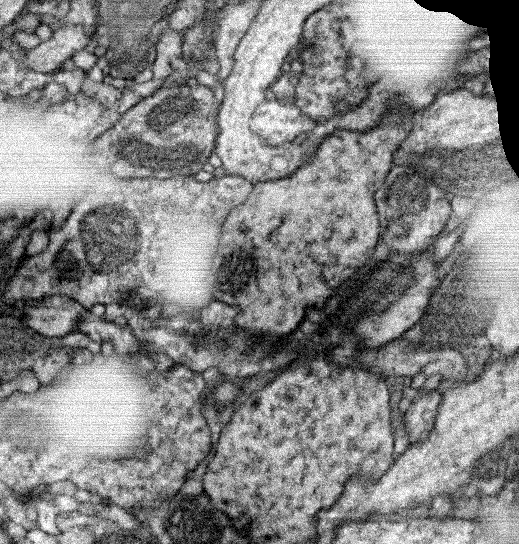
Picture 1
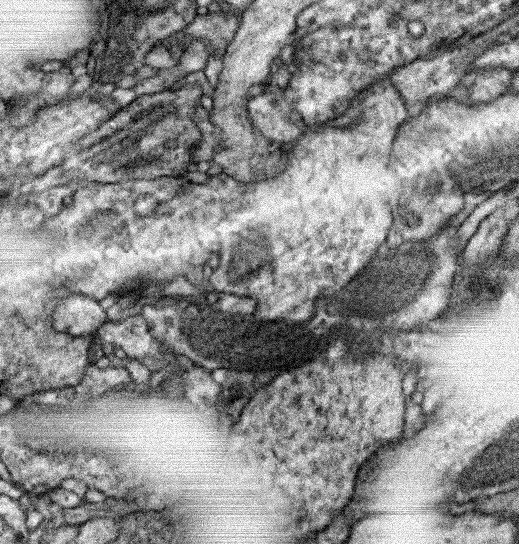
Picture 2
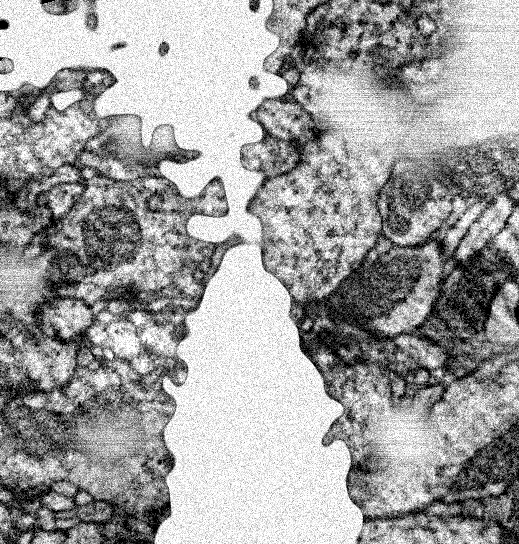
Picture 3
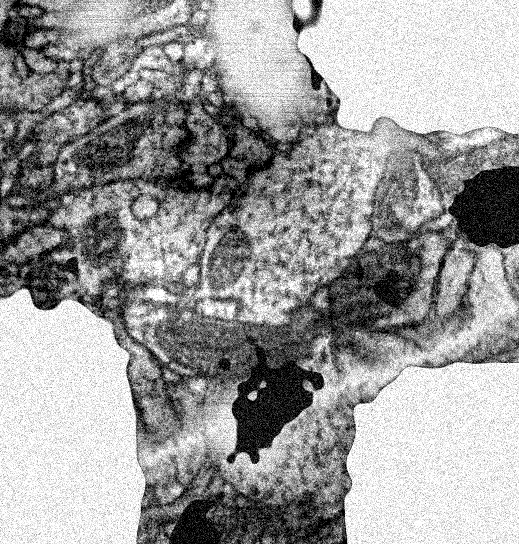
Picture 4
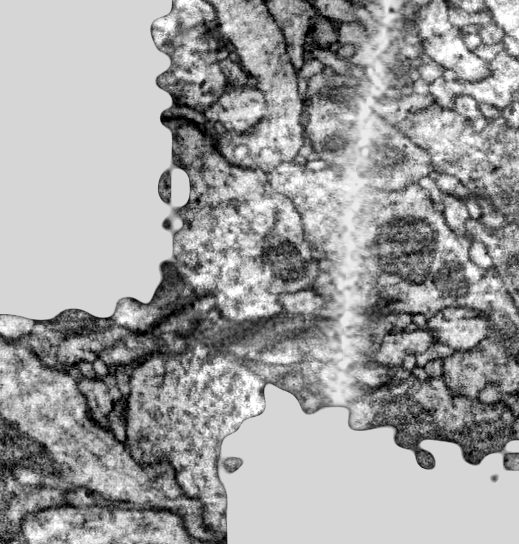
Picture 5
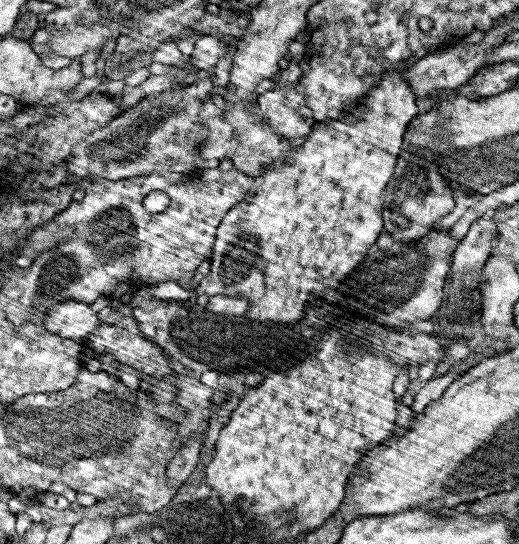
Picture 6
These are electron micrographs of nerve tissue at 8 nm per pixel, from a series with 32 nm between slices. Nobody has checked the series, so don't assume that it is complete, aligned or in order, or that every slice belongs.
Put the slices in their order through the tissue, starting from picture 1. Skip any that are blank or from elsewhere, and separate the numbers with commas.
1, 5, 3, 2, 6, 4

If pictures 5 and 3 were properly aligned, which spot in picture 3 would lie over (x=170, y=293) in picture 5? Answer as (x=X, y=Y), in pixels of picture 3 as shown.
(x=349, y=304)

